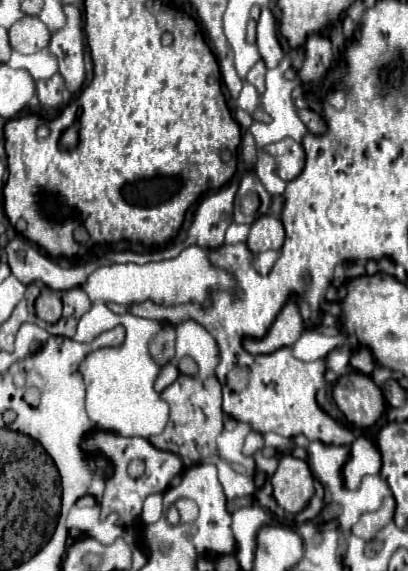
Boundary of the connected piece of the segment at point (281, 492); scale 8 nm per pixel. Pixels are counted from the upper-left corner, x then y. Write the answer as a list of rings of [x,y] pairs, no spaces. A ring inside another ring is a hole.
[[[284,455],[278,463],[278,469],[272,477],[274,497],[286,513],[298,513],[308,505],[308,499],[314,495],[314,477],[306,463],[294,455]]]

